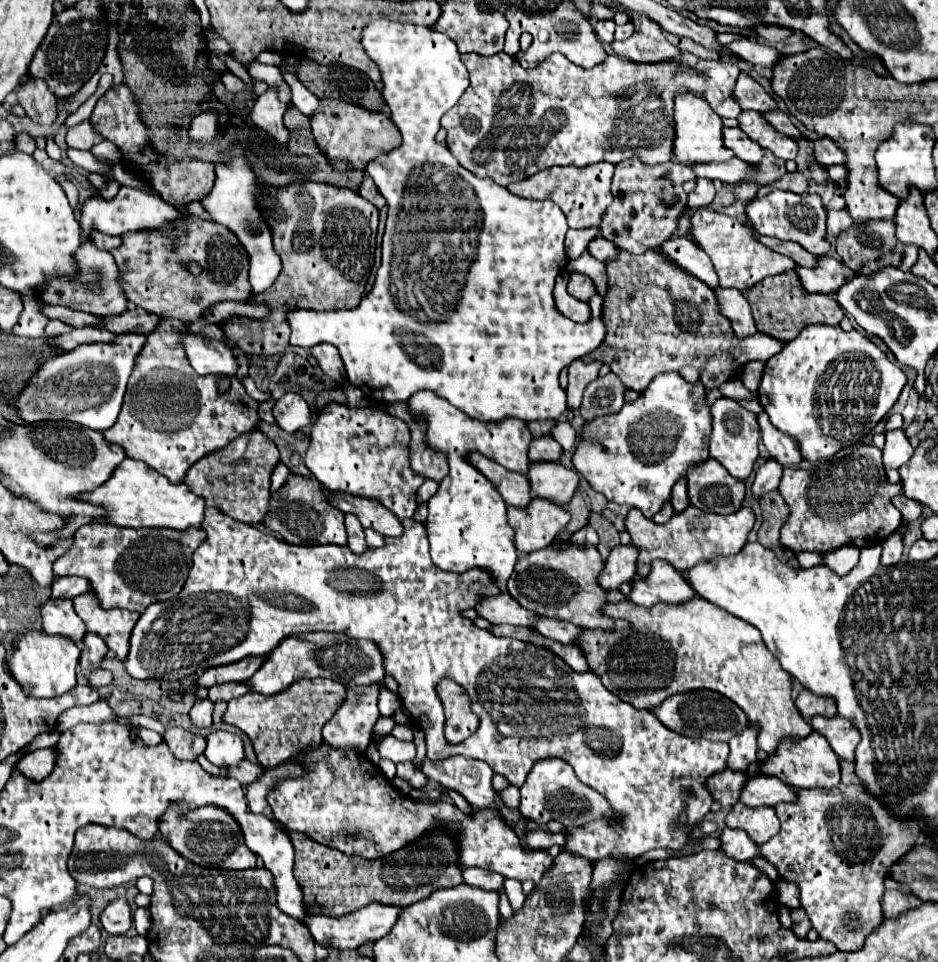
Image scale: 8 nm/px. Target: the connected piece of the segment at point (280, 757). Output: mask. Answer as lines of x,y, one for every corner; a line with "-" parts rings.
313,678
313,680
297,680
281,696
273,696
273,700
265,700
265,696
257,696
249,692
241,698
229,700
223,722
243,730
253,742
257,760
265,768
273,768
305,750
315,750
321,746
321,728
333,716
333,708
343,700
345,688
329,678

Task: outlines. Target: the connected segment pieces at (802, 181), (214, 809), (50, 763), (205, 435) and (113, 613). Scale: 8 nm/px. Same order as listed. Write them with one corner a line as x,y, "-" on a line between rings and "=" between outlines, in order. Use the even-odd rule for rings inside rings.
801,172
785,174
785,176
781,176
779,180
775,180
773,184
759,188
757,196
761,198
761,196
765,196
765,194
769,194
771,190
777,190
777,188
779,188
779,190
789,190
789,192
795,192
795,194
803,194
803,192
807,190
807,178
805,178
=
169,804
167,812
159,822
159,832
171,848
175,848
185,860
193,864
219,868
219,870
255,868
255,854
249,852
249,848
245,846
241,826
221,806
201,806
195,810
189,810
187,814
181,814
177,804
=
41,748
41,750
33,750
33,752
25,754
19,760
17,768
21,768
21,772
25,772
25,776
29,776
33,780
43,780
45,776
51,774
55,762
57,762
57,750
=
163,320
163,324
165,328
155,328
147,336
145,348
137,354
121,414
115,426
105,430
103,436
105,440
119,444
129,458
141,460
155,472
163,474
171,484
181,484
187,470
199,458
227,446
233,438
257,426
259,402
247,396
239,380
233,380
227,394
219,394
217,378
197,376
187,362
179,338
175,336
177,332
167,332
171,326
183,330
185,324
179,320
-
169,372
173,378
185,378
187,382
165,380
165,374
=
89,594
73,598
75,612
81,616
89,632
95,632
105,640
109,650
117,654
119,660
125,660
129,654
129,638
133,626
139,620
137,612
125,612
123,608
111,608
109,612
97,608
97,600

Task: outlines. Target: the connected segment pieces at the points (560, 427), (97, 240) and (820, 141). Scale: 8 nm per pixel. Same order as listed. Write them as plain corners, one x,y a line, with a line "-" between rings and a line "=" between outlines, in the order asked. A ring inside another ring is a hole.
557,422
551,436
563,446
565,452
571,452
575,448
575,444
577,444
577,432
573,430
573,426
569,422
=
91,230
89,238
101,250
113,250
113,248
117,248
121,244
121,238
119,236
109,236
109,234
99,232
99,230
=
819,136
815,140
815,158
817,162
831,166
831,164
845,164
845,152
827,136

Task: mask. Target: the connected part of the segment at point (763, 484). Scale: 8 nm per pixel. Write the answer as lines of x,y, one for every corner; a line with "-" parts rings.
769,458
765,464
761,464
761,468
757,470
757,478
753,482
753,488
751,488
753,496
761,498
765,492
777,490
779,480
781,480
781,472
783,472
783,468
773,458

